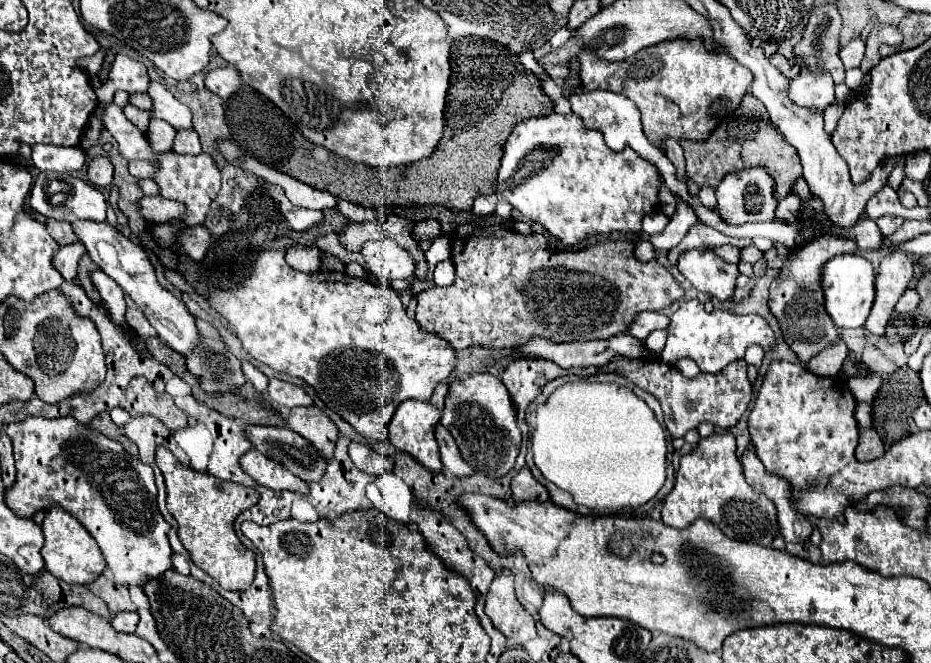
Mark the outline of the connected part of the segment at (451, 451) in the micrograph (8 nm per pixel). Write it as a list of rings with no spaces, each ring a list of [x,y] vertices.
[[[437,423],[437,427],[435,427],[435,439],[437,439],[439,451],[441,451],[443,467],[445,467],[447,471],[451,471],[451,473],[457,475],[457,477],[473,475],[473,469],[461,459],[461,453],[459,453],[459,449],[457,449],[451,433],[449,433],[441,423]]]

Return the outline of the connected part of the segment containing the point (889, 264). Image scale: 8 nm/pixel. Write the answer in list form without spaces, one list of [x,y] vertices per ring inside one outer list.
[[[893,251],[881,261],[875,281],[875,303],[871,315],[865,323],[865,329],[873,335],[883,335],[889,319],[895,311],[899,297],[905,293],[913,279],[913,259],[901,251]]]

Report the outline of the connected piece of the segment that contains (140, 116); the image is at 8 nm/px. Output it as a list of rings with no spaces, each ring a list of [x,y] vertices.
[[[124,107],[123,111],[125,115],[127,115],[127,119],[129,119],[143,135],[146,135],[151,119],[149,112],[141,111],[141,109],[137,109],[137,107]]]

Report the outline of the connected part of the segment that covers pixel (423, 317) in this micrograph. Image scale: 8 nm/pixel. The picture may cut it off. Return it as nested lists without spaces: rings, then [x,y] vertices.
[[[491,225],[491,227],[461,227],[451,235],[451,259],[455,261],[455,283],[451,287],[433,287],[433,289],[423,289],[417,295],[417,315],[415,321],[421,325],[421,329],[425,331],[435,331],[439,333],[443,339],[447,339],[455,349],[467,349],[473,345],[483,345],[483,347],[495,347],[495,349],[503,349],[503,347],[517,347],[517,345],[525,345],[525,341],[529,341],[529,337],[545,337],[547,341],[553,343],[567,343],[567,341],[591,341],[591,339],[607,339],[607,337],[615,337],[619,333],[625,333],[625,329],[629,329],[629,325],[633,323],[633,317],[637,317],[637,313],[643,311],[661,311],[665,307],[669,307],[673,301],[683,297],[683,289],[681,285],[675,281],[675,277],[663,267],[659,265],[655,259],[651,261],[641,261],[635,257],[635,247],[633,243],[627,241],[597,241],[591,243],[579,251],[553,251],[555,249],[555,241],[553,237],[541,235],[541,233],[517,233],[513,229],[507,229],[503,225]]]

